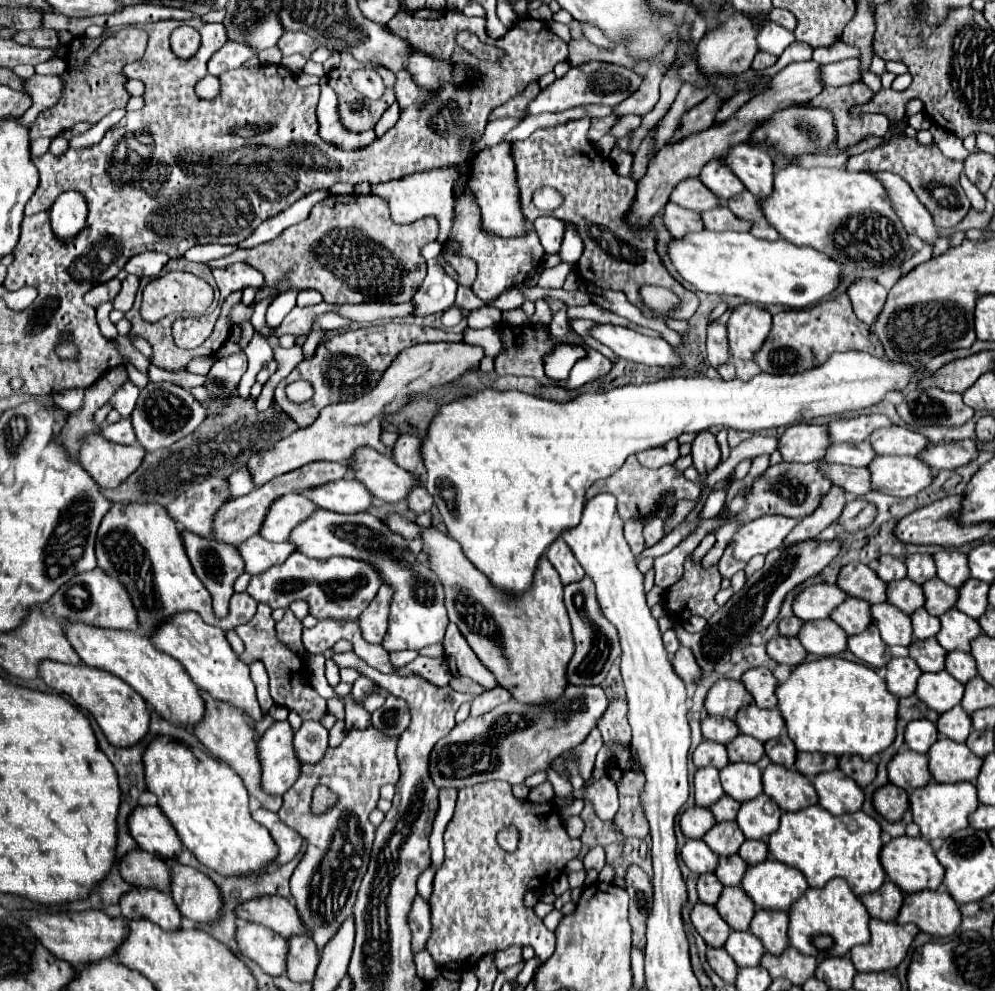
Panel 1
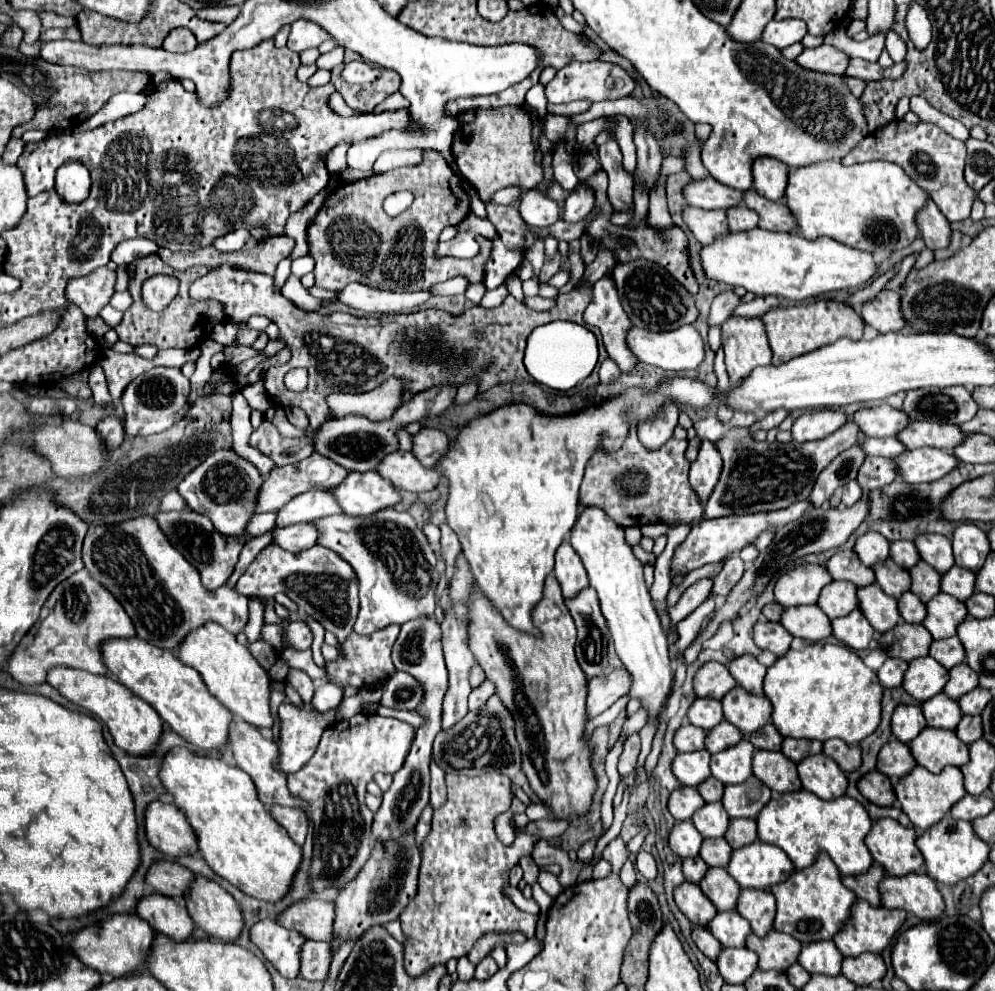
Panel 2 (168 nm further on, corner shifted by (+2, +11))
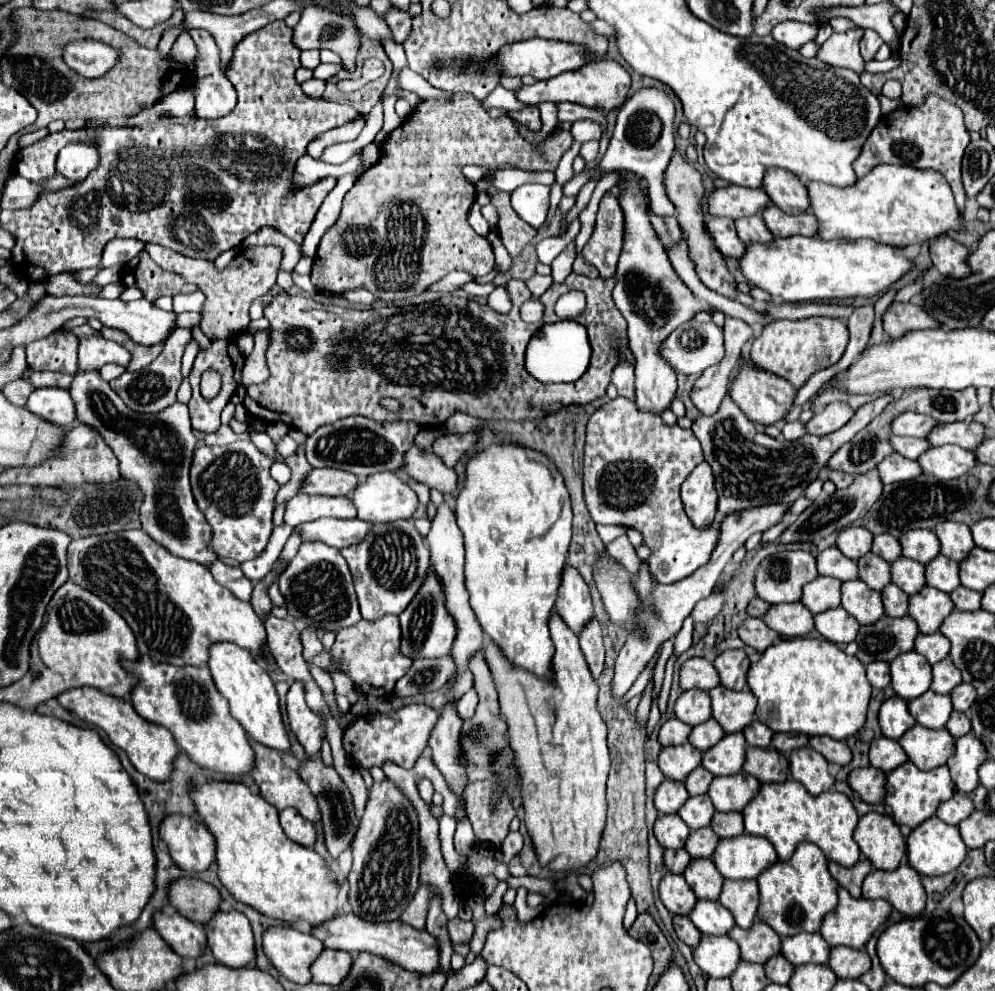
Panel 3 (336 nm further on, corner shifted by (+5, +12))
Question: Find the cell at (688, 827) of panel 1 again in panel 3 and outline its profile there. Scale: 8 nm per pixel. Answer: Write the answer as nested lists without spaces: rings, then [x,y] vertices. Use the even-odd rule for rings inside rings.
[[[664,779],[660,783],[660,787],[654,793],[654,807],[660,813],[676,813],[680,809],[680,805],[684,805],[684,801],[688,799],[688,791],[684,789],[684,783],[680,781],[672,781],[672,779]]]

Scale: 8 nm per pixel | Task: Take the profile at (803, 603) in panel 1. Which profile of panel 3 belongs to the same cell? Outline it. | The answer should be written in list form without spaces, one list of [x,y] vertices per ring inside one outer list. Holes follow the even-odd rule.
[[[782,549],[758,565],[754,589],[770,605],[794,603],[800,601],[802,585],[816,577],[816,559],[812,553]]]

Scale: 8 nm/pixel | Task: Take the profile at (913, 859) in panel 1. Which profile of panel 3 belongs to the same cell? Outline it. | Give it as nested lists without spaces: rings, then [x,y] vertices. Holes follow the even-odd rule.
[[[862,815],[854,829],[854,841],[872,861],[874,869],[896,869],[906,855],[906,841],[900,833],[900,827],[888,815]]]

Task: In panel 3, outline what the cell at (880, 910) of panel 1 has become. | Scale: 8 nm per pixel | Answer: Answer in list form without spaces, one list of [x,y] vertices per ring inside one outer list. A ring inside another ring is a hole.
[[[862,857],[852,867],[842,867],[842,865],[834,863],[834,861],[830,861],[828,869],[830,869],[830,875],[838,881],[840,887],[844,887],[852,897],[860,897],[862,895],[860,885],[862,885],[864,877],[872,871],[872,863],[866,857]]]

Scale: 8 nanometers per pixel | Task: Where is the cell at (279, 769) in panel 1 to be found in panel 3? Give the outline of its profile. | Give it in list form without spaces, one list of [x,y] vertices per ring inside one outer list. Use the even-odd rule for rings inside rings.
[[[294,681],[286,695],[286,711],[294,735],[304,745],[306,753],[314,757],[316,753],[320,753],[322,739],[326,737],[326,727],[324,727],[324,717],[320,717],[306,705],[304,695],[306,695],[304,683]]]

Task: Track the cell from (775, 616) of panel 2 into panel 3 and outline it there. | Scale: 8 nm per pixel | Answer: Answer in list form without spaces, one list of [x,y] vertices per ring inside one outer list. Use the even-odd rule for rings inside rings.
[[[754,597],[750,603],[748,603],[748,609],[746,609],[746,613],[750,615],[750,617],[764,617],[764,613],[768,611],[768,603],[766,601],[762,601],[760,597]]]

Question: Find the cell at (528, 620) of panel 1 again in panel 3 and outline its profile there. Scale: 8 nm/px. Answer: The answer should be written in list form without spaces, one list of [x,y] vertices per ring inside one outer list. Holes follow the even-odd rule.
[[[556,613],[550,619],[550,637],[556,645],[554,655],[554,681],[540,679],[524,669],[508,665],[500,657],[500,649],[488,643],[484,655],[494,673],[496,689],[500,695],[500,713],[508,723],[510,745],[514,749],[514,765],[518,767],[522,779],[522,799],[524,799],[524,823],[528,835],[532,837],[534,851],[542,867],[550,871],[570,873],[588,865],[600,847],[600,837],[606,825],[606,779],[610,771],[610,753],[606,747],[606,723],[598,713],[598,685],[586,665],[584,653],[578,645],[578,637],[558,621]]]

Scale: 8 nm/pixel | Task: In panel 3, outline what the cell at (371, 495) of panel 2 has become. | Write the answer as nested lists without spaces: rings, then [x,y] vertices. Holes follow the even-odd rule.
[[[376,473],[368,477],[354,489],[350,499],[358,509],[358,519],[374,523],[412,519],[420,503],[398,473]]]

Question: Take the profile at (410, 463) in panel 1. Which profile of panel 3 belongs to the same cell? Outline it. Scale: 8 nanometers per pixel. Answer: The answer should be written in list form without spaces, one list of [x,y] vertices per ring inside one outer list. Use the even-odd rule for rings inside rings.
[[[464,433],[464,435],[444,435],[434,441],[432,451],[444,459],[448,467],[454,467],[478,441],[476,433]]]

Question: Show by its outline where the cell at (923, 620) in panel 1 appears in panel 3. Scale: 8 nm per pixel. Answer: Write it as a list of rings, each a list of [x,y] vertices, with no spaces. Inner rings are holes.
[[[888,583],[884,587],[882,595],[882,605],[884,605],[884,613],[890,617],[902,617],[908,611],[908,595],[902,589],[896,589],[896,585]]]

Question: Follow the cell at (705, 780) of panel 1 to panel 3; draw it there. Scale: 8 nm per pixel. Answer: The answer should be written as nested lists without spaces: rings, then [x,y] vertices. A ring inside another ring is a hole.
[[[684,743],[676,747],[662,747],[658,755],[658,765],[666,779],[684,781],[684,777],[700,765],[700,759],[702,759],[702,753],[690,743]]]

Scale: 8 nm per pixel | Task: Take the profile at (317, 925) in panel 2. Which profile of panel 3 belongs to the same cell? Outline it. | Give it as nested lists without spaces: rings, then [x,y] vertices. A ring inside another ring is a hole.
[[[340,913],[336,921],[330,921],[330,949],[344,949],[350,953],[360,953],[368,951],[372,955],[378,955],[390,963],[396,963],[408,971],[416,971],[422,975],[432,975],[432,973],[444,973],[444,975],[454,975],[456,971],[442,969],[440,965],[440,949],[436,945],[436,939],[426,933],[418,931],[402,921],[390,921],[390,923],[372,923],[356,917],[354,913]]]

